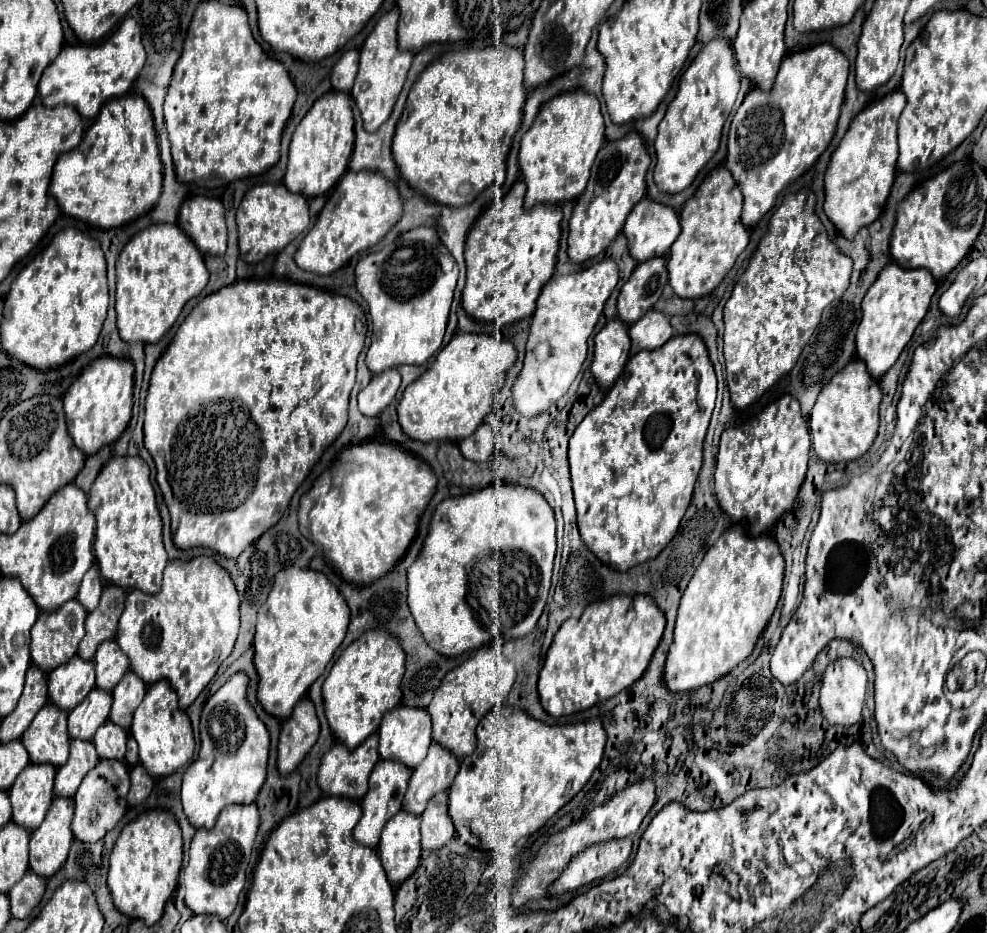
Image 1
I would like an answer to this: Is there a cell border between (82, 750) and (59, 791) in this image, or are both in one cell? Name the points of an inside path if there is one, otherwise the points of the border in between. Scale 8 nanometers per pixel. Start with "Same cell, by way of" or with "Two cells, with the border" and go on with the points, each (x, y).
Same cell, by way of (80, 773)

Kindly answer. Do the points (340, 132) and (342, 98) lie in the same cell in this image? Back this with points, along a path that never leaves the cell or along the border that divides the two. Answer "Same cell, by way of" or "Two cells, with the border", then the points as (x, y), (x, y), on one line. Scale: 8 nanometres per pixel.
Same cell, by way of (344, 116)

